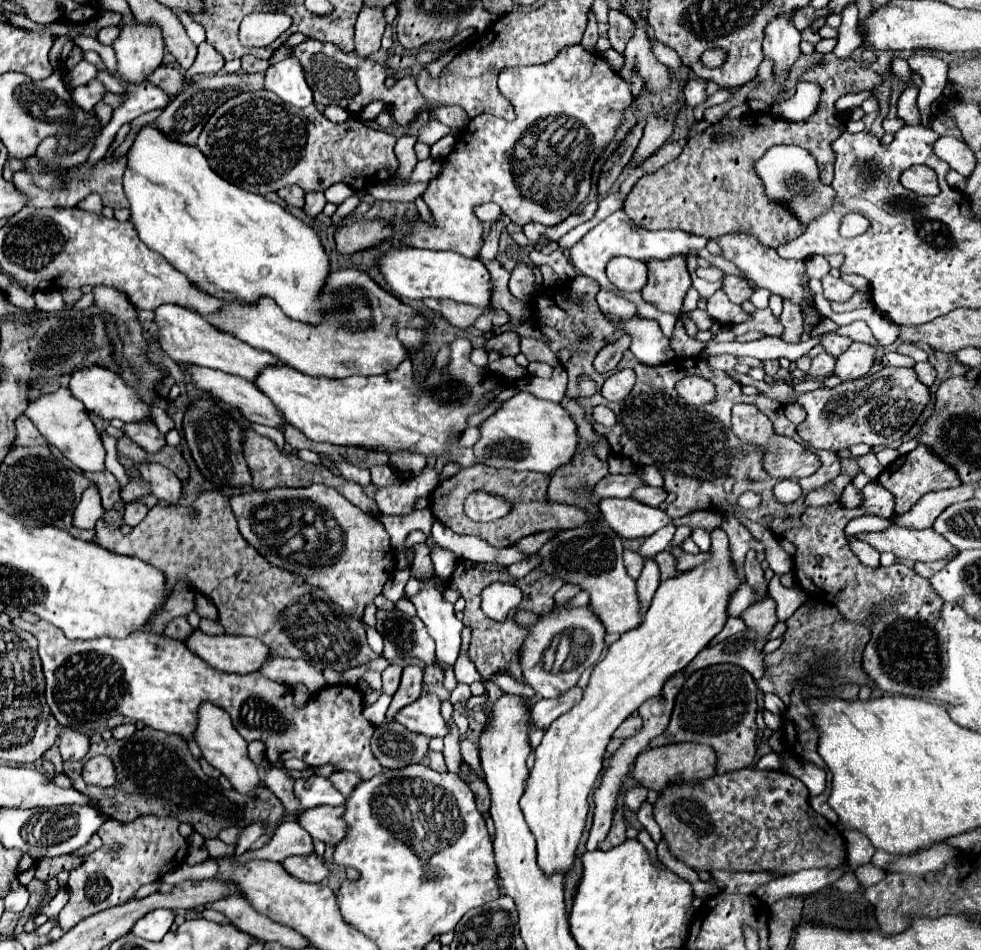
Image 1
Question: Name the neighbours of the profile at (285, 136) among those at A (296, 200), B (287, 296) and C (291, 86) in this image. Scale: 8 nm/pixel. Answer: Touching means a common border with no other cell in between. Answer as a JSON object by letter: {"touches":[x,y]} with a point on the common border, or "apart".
{"A":{"touches":[296,185]},"B":{"touches":[222,176]},"C":{"touches":[285,101]}}

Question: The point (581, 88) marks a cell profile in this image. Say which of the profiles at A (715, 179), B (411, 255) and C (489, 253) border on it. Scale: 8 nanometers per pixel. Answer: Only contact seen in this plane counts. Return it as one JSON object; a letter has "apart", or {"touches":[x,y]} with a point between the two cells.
{"A":"apart","B":{"touches":[441,250]},"C":{"touches":[481,248]}}

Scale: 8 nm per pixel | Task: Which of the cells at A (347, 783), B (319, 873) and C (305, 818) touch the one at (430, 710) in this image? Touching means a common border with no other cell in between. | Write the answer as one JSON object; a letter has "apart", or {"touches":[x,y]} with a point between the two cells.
{"A":"apart","B":"apart","C":"apart"}

